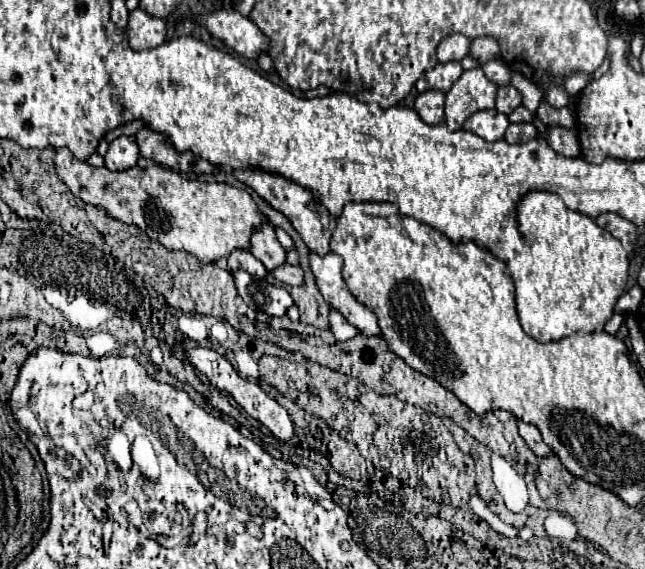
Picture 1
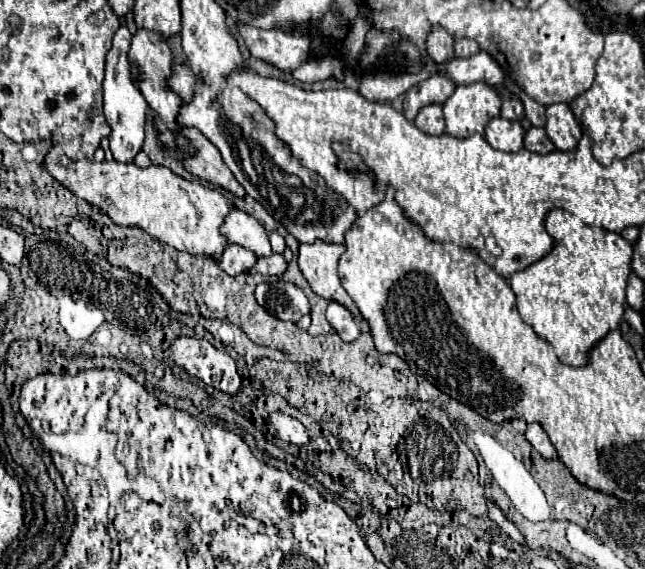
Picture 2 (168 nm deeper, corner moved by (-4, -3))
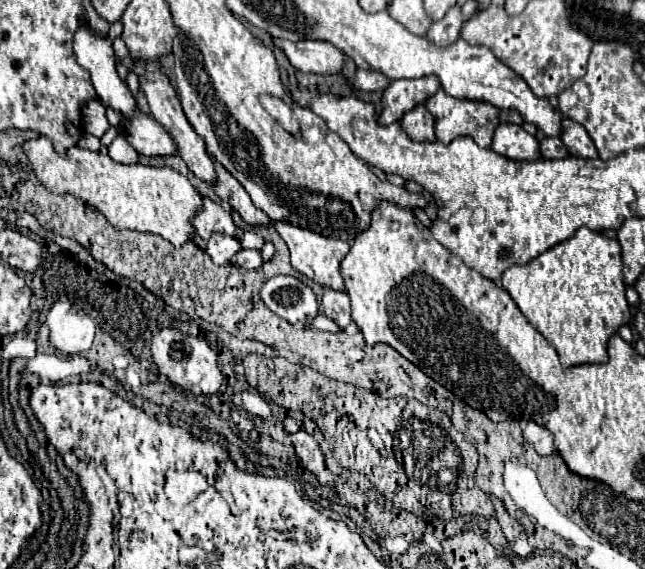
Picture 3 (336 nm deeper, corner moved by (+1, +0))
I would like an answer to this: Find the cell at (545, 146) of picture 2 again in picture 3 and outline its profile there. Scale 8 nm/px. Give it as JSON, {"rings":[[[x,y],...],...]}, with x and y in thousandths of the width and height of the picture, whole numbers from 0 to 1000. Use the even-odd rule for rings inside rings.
{"rings":[[[847,241],[840,251],[837,251],[837,269],[843,279],[874,279],[881,276],[881,262],[874,258],[871,244],[853,244]]]}

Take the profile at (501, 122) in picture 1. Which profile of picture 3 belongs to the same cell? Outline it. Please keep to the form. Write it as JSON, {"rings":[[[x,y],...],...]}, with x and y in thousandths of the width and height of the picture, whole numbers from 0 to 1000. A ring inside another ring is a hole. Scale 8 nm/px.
{"rings":[[[788,216],[769,227],[763,262],[794,283],[831,283],[840,276],[831,241],[816,234],[806,220]]]}

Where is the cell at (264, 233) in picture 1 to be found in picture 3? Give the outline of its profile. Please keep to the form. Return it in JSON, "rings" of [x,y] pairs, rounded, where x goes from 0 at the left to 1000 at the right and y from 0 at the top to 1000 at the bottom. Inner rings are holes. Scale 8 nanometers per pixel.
{"rings":[[[313,346],[313,371],[295,385],[295,395],[301,399],[301,427],[310,438],[319,434],[319,420],[326,420],[329,406],[344,406],[347,413],[366,413],[366,395],[357,374],[322,346]]]}

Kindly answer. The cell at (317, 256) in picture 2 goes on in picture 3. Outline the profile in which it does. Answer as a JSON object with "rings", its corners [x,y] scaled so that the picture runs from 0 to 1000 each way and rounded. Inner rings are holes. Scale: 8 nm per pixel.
{"rings":[[[425,388],[425,399],[434,409],[434,417],[443,424],[443,431],[450,438],[453,469],[459,476],[474,483],[487,497],[496,497],[502,504],[518,504],[524,511],[533,511],[533,487],[527,480],[527,462],[536,452],[536,445],[543,441],[543,431],[536,424],[502,417],[502,413],[493,413],[493,409],[487,409],[481,402],[468,402],[468,399],[459,399],[459,395],[443,392],[443,388]]]}

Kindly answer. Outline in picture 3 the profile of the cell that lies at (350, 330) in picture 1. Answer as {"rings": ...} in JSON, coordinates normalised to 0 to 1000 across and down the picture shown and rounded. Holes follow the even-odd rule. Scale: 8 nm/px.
{"rings":[[[505,504],[499,522],[499,547],[505,557],[518,561],[530,578],[543,571],[543,522],[536,511],[521,511]]]}

